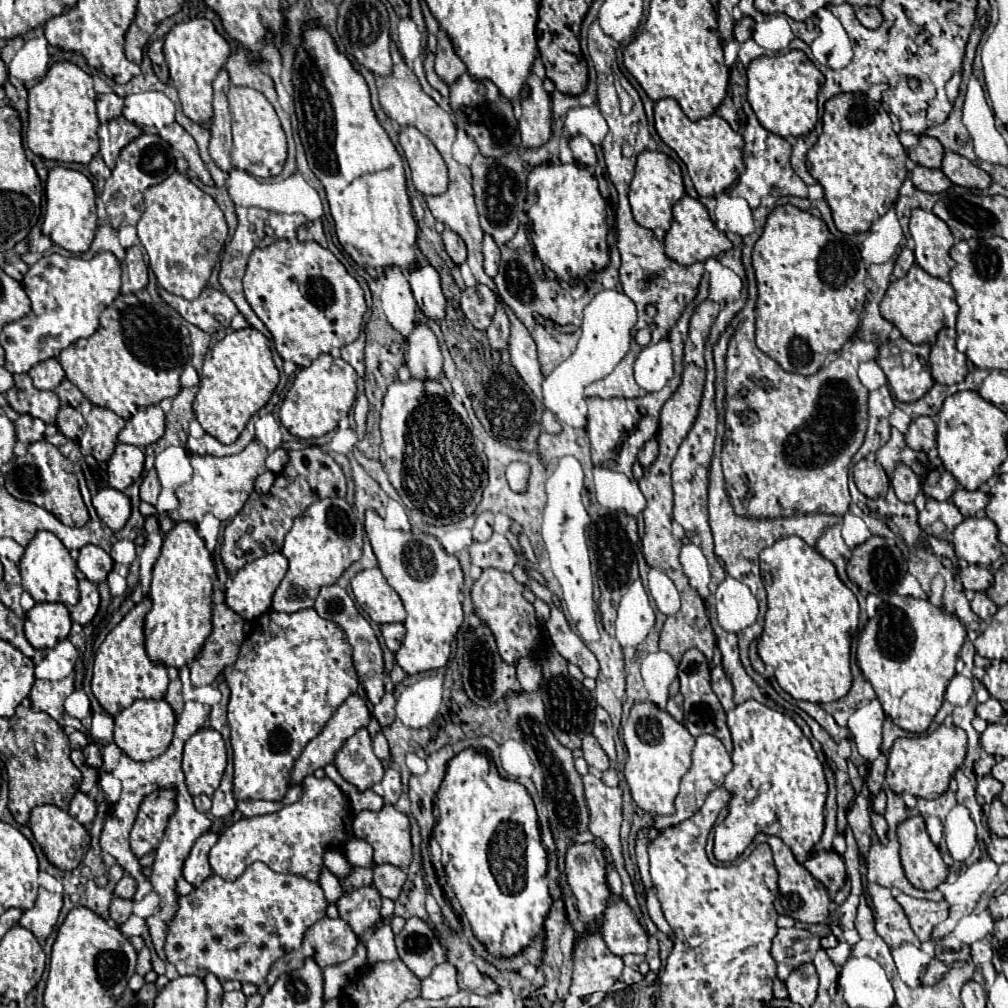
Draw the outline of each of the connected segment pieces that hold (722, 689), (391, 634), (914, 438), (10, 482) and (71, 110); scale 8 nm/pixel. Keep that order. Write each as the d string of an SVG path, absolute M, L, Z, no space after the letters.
M721 665L711 669L711 685L713 685L713 691L719 697L723 709L731 711L735 707L735 703L733 703L733 685L731 685L731 681L725 675L725 671L723 671Z
M403 623L381 625L381 633L383 633L383 639L385 639L385 645L387 645L393 653L397 653L397 649L401 647L403 637L405 637L405 627L403 627Z
M917 417L905 433L905 441L915 451L929 451L935 447L935 421L931 417Z
M45 439L31 443L23 457L13 459L13 469L5 475L5 487L15 499L29 501L47 509L69 527L83 527L89 521L89 513L81 499L77 477L73 473L73 463Z
M55 61L45 79L29 89L29 149L43 159L87 165L99 151L99 119L95 111L95 99L97 93L93 89L91 75L71 61Z

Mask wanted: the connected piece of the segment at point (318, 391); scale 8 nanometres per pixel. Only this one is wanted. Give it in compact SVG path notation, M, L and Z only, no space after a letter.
M331 355L317 357L309 367L303 367L291 389L287 391L283 405L279 409L279 419L287 427L287 431L299 439L315 439L331 433L339 419L349 413L355 401L355 369L343 359L335 359Z

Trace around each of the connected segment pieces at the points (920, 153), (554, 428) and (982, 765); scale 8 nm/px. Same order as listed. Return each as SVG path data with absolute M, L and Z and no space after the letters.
M921 135L919 145L913 149L907 149L907 153L913 163L931 167L931 169L939 169L943 161L943 145L935 137L927 137L927 135Z
M545 409L545 411L543 411L541 421L543 421L543 427L545 427L545 431L547 431L547 433L559 433L559 431L561 431L561 427L559 427L557 419L553 417L553 413L551 413L549 409Z
M983 755L981 759L977 759L977 761L975 761L975 775L977 775L977 779L989 775L993 765L995 765L995 757L993 757L993 755Z

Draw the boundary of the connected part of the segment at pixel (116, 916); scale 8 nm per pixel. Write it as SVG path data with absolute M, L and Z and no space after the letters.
M113 897L111 901L111 917L117 925L121 925L123 921L127 921L127 917L131 915L131 905L133 901L131 899L121 899L121 897Z

